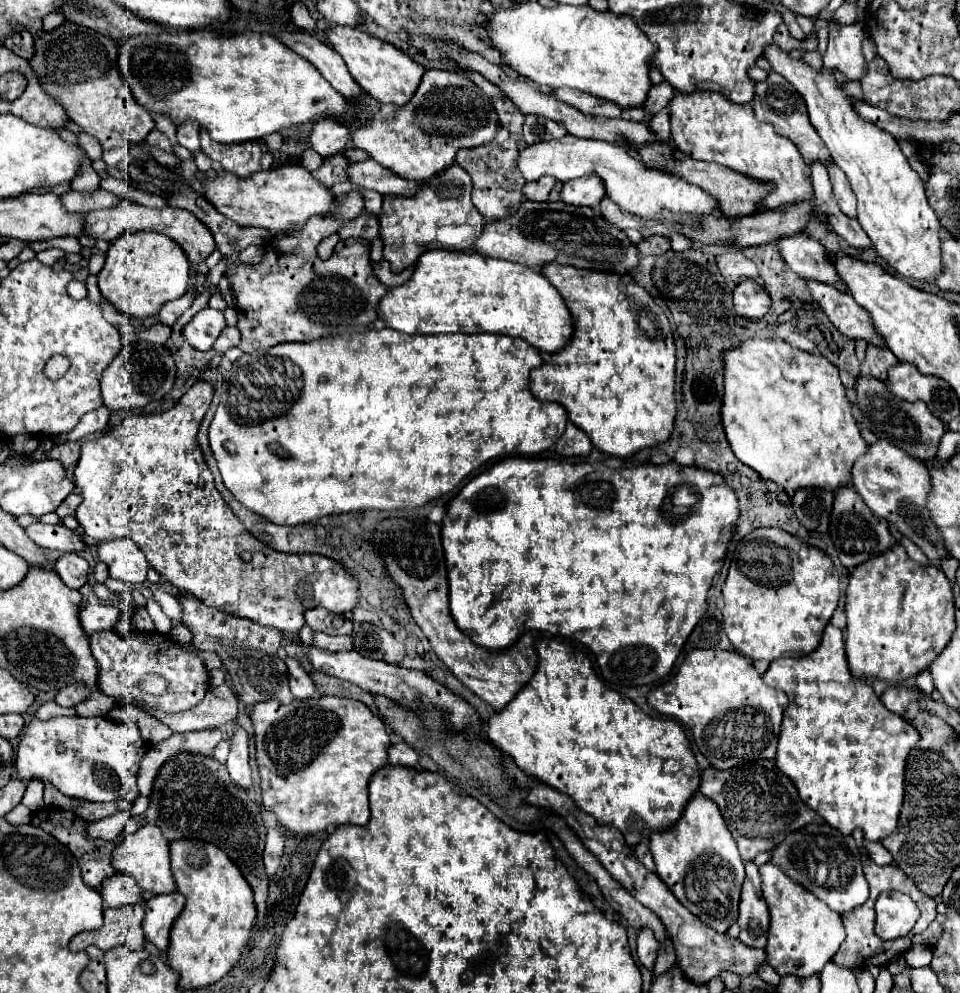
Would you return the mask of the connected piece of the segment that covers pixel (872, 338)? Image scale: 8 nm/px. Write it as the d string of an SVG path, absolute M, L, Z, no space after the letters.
M808 281L808 289L810 289L812 297L824 309L828 319L832 321L832 325L842 335L846 335L848 339L854 339L854 341L864 339L870 345L886 347L886 341L876 331L870 313L866 313L864 307L860 307L854 301L854 297L850 297L850 293L840 293L834 287L820 285L814 281Z

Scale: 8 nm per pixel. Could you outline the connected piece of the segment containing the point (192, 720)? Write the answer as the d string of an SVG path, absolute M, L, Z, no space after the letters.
M218 685L210 687L204 699L184 711L184 713L154 713L162 723L166 723L172 731L176 733L188 733L188 731L198 731L198 729L208 729L208 727L222 727L228 725L236 719L236 695L228 685Z

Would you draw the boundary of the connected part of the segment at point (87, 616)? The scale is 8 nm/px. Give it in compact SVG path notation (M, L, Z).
M90 603L80 609L80 625L88 637L100 631L110 631L120 619L120 609L112 603Z

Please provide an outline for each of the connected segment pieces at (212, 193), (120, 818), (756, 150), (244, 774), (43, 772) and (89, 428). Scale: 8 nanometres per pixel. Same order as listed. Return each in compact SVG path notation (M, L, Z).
M282 165L276 169L254 173L252 177L238 179L232 177L232 173L220 175L214 181L204 183L206 199L228 219L250 225L250 227L262 227L270 231L272 237L288 235L294 229L302 229L310 217L322 215L330 217L338 213L336 197L328 187L324 187L318 179L312 177L310 171L298 165Z
M120 811L120 813L114 813L106 819L100 819L100 821L94 821L94 823L88 823L88 831L92 833L92 837L100 837L100 839L116 839L122 835L124 831L124 825L128 821L132 813L130 811Z
M676 93L670 101L672 141L684 155L700 161L714 161L760 183L770 183L770 193L758 201L758 209L778 209L808 201L812 215L832 231L828 215L818 207L812 193L810 167L800 157L796 145L778 135L772 125L756 119L752 105L732 105L720 93Z
M236 727L230 737L230 755L226 761L230 777L244 789L252 785L250 763L248 763L248 733L242 727Z
M54 717L48 721L32 719L24 729L16 751L16 771L20 779L42 779L50 781L60 793L74 799L86 799L94 803L126 799L134 801L140 793L136 789L136 773L146 743L140 737L136 723L114 723L104 717Z
M104 407L92 411L92 413L86 413L86 415L78 421L78 425L66 435L66 441L78 441L78 439L84 439L84 437L88 437L88 435L92 435L92 433L104 431L104 427L108 425L108 419L110 419L110 413L108 413L108 409L104 409Z

